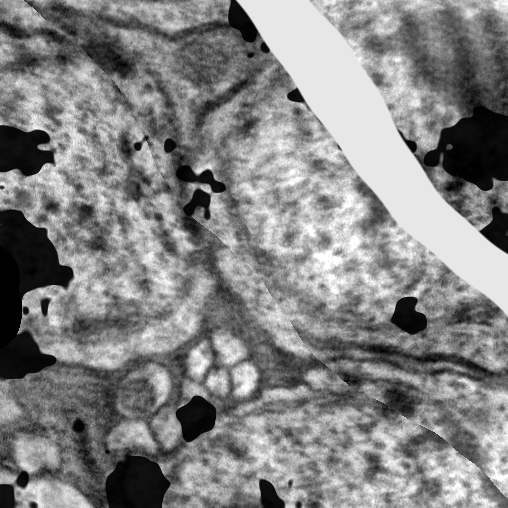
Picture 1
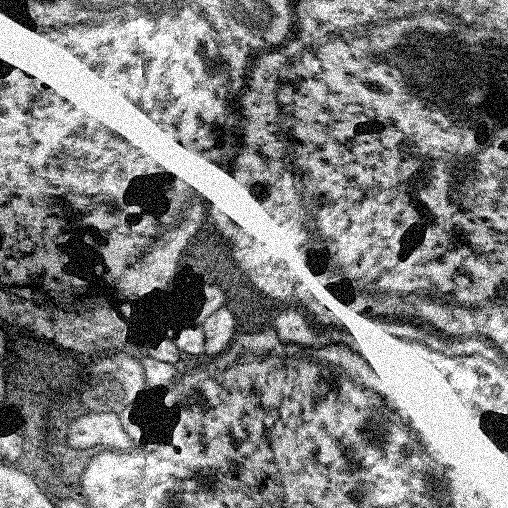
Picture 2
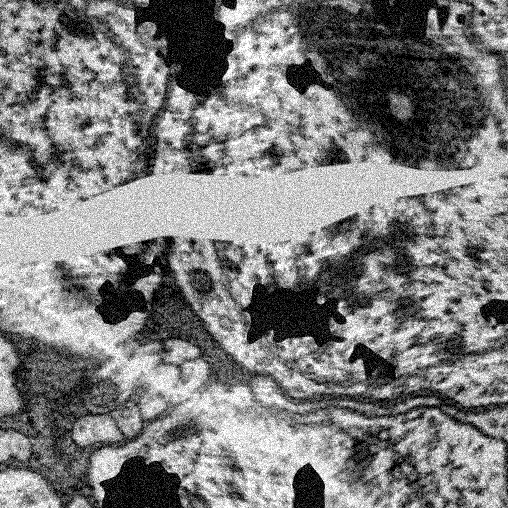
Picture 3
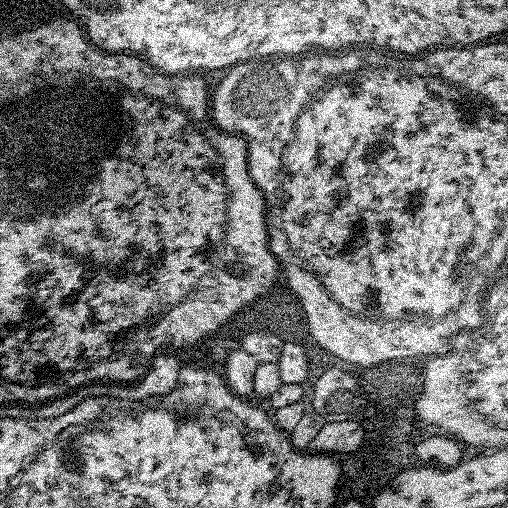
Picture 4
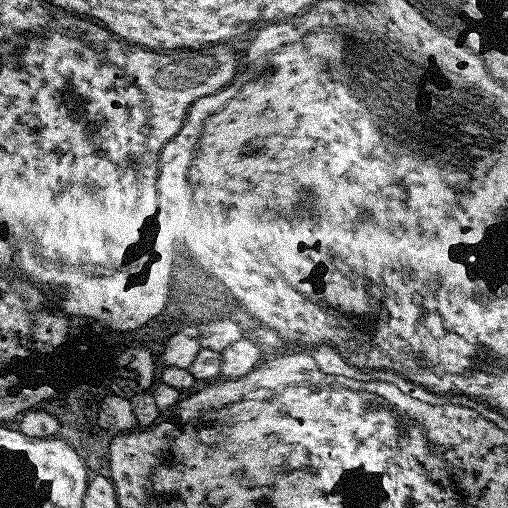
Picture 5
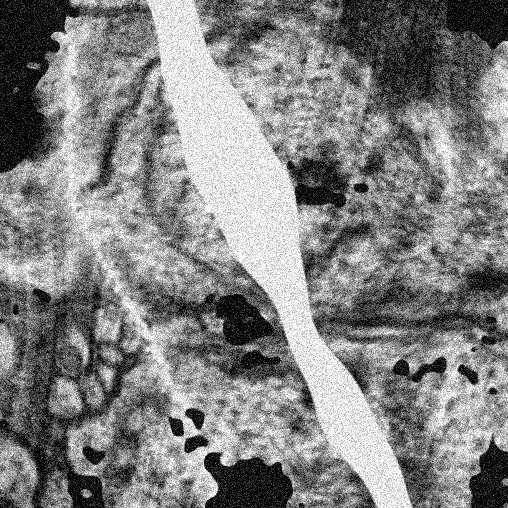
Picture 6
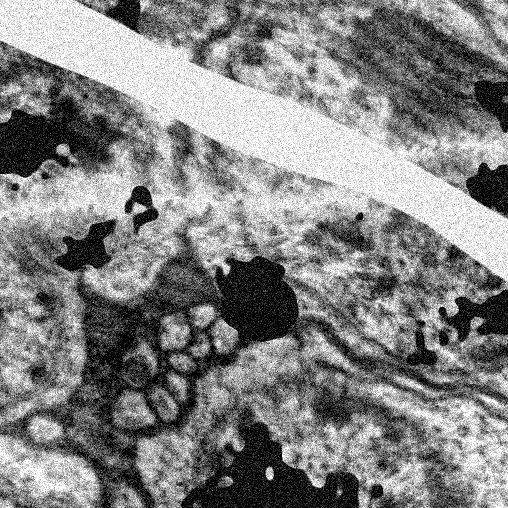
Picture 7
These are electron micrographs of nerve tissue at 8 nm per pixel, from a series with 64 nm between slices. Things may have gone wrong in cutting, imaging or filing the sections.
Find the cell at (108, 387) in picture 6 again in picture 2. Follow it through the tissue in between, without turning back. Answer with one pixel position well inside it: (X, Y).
(159, 373)

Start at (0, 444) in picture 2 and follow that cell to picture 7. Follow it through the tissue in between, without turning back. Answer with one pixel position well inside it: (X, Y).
(50, 434)

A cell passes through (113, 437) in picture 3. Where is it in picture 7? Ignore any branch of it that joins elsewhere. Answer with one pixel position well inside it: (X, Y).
(132, 412)

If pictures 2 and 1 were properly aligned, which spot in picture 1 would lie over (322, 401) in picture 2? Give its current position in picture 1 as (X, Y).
(371, 427)

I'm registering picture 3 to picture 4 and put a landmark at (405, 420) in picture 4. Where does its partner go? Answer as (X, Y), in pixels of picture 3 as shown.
(40, 418)

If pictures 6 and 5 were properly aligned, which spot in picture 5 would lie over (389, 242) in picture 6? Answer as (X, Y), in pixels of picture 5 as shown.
(414, 311)

